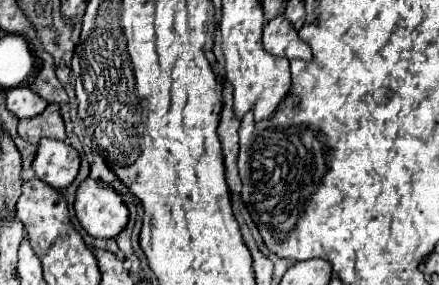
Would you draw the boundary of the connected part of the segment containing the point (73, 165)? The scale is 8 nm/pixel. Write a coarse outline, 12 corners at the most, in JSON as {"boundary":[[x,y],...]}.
{"boundary":[[43,138],[35,174],[63,190],[81,156],[67,140]]}

